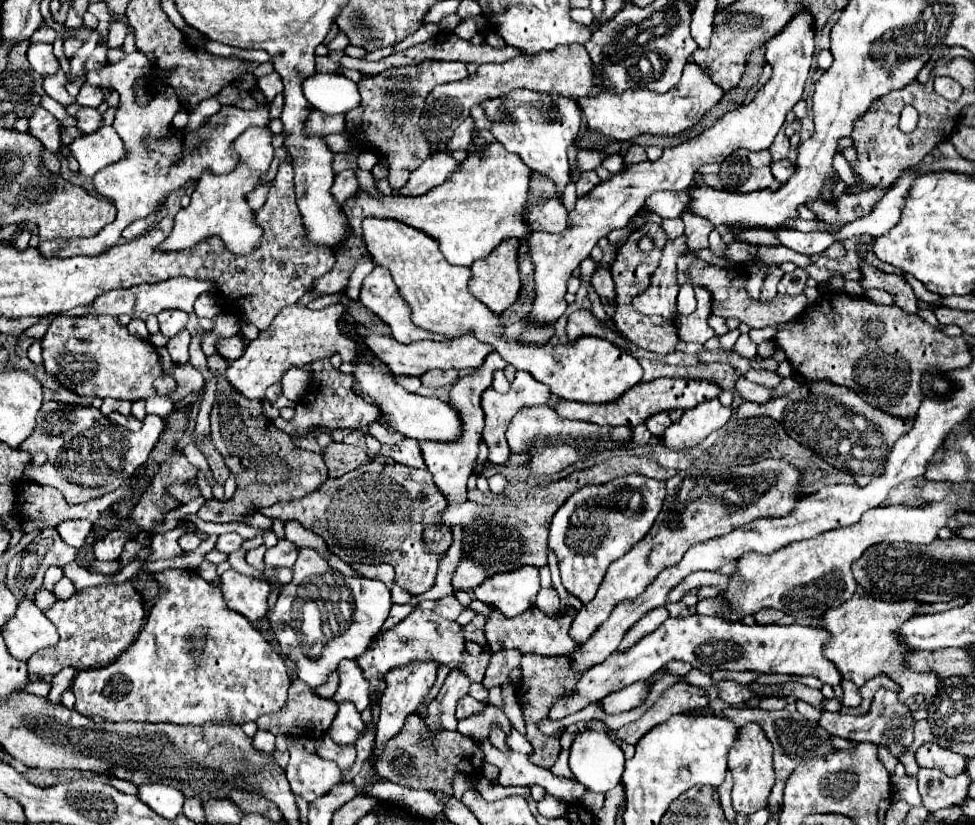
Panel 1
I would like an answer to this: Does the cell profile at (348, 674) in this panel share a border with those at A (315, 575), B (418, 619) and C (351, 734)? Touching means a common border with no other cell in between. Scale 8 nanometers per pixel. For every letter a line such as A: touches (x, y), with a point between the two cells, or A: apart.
A: touches (343, 659)
B: touches (364, 674)
C: touches (352, 703)

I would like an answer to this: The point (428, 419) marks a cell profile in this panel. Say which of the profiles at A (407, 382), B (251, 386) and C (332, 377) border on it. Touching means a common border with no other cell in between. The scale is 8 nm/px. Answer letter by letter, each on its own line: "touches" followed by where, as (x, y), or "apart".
A: touches (401, 385)
B: touches (361, 357)
C: touches (364, 397)

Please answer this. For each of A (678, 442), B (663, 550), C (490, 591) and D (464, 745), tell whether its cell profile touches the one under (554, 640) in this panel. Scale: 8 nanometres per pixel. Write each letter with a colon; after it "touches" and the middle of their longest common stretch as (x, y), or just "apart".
A: apart
B: touches (570, 634)
C: touches (507, 615)
D: apart

